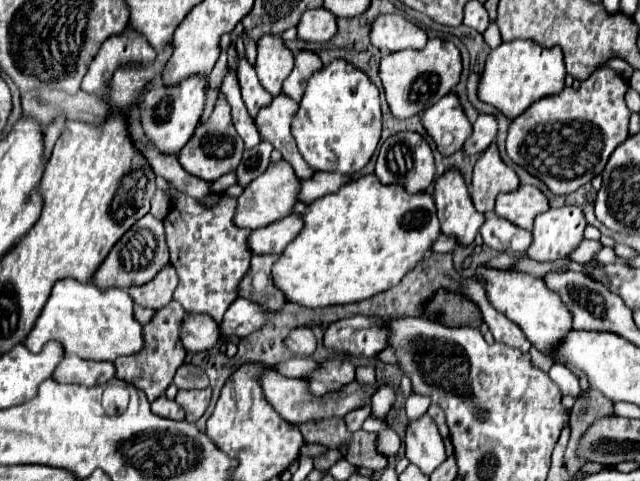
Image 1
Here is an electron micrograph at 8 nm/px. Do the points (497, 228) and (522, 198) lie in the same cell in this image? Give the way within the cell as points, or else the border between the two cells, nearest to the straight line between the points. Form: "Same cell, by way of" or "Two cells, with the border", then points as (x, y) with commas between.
Two cells, with the border (494, 212), (497, 213), (497, 215), (500, 216), (500, 218), (509, 220), (511, 223), (514, 223), (516, 226), (519, 226), (520, 228), (532, 231)

